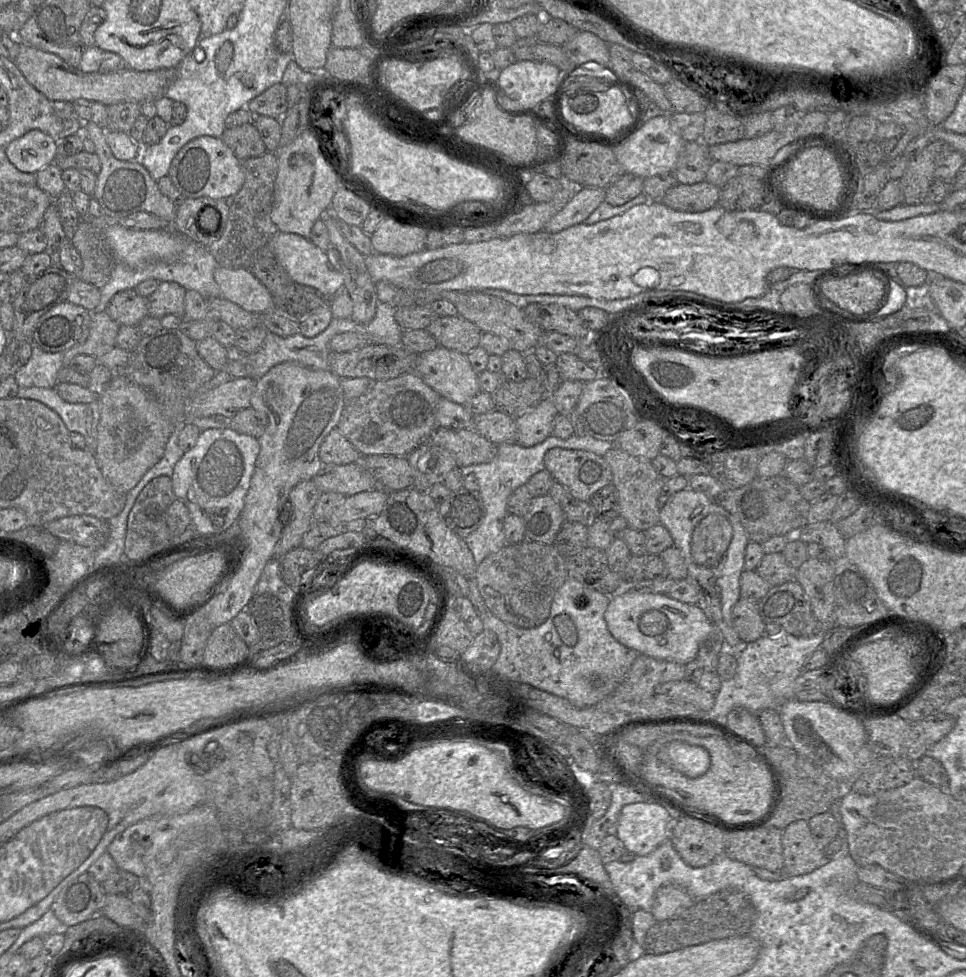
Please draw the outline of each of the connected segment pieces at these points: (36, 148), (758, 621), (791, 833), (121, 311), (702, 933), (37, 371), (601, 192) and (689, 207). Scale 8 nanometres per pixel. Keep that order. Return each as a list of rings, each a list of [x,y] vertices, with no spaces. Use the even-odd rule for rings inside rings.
[[[33,129],[5,147],[10,162],[20,171],[37,173],[56,158],[56,142],[39,129]]]
[[[741,597],[733,607],[733,624],[742,645],[765,635],[765,623],[759,613],[758,601]]]
[[[797,820],[790,823],[782,834],[783,860],[784,866],[781,871],[785,871],[789,876],[799,876],[807,874],[828,863],[824,850],[818,846],[811,836],[809,823],[807,820]]]
[[[127,289],[116,293],[104,311],[120,326],[138,326],[149,316],[148,299],[134,289]]]
[[[735,887],[724,888],[703,899],[695,901],[690,908],[672,918],[655,922],[646,933],[644,952],[660,955],[713,940],[750,935],[755,919],[756,908],[750,895]]]
[[[32,342],[28,362],[13,375],[19,388],[56,388],[58,372],[63,367],[64,352],[45,352]]]
[[[574,187],[568,203],[546,223],[543,231],[557,233],[583,223],[605,200],[606,190],[599,187]]]
[[[707,181],[677,183],[665,193],[660,202],[678,211],[703,212],[718,205],[719,191],[718,186]]]

